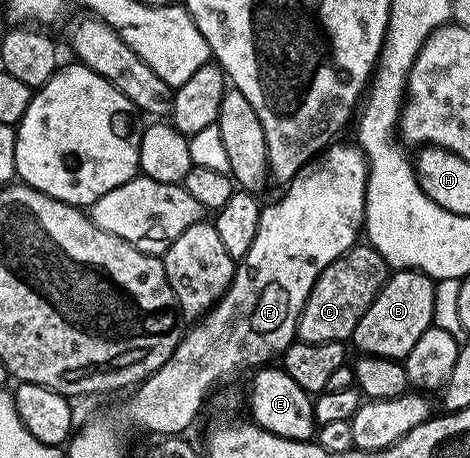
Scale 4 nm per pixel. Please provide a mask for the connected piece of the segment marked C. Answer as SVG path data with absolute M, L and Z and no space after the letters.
M354 245L334 263L327 265L327 269L323 269L315 281L297 322L297 339L303 343L339 343L348 340L359 317L367 313L371 301L375 301L390 274L391 268L373 247Z

